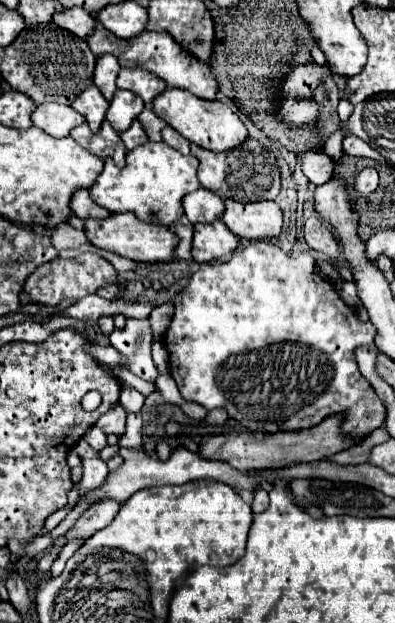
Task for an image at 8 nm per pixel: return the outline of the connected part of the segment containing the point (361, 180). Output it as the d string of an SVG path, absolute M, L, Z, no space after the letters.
M363 168L355 176L355 194L357 196L367 196L377 188L377 172L371 168Z

